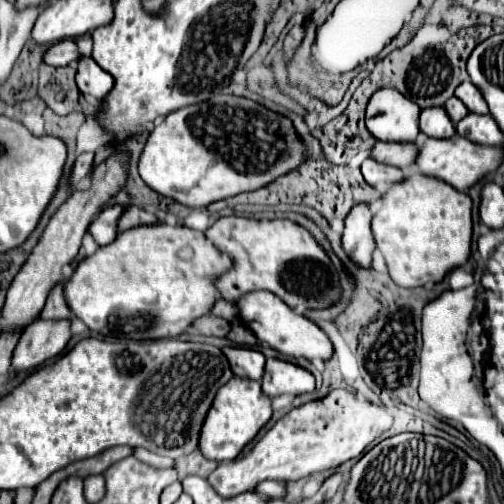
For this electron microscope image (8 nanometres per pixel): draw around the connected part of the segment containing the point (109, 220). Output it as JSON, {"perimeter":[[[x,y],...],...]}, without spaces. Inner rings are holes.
{"perimeter":[[[112,205],[112,207],[106,207],[92,223],[90,223],[90,235],[94,237],[94,241],[98,245],[108,245],[116,239],[116,225],[118,225],[118,219],[120,215],[124,213],[126,205]]]}

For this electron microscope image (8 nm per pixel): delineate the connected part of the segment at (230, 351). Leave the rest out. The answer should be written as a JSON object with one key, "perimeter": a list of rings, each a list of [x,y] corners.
{"perimeter":[[[224,347],[222,351],[228,357],[230,367],[232,367],[232,373],[236,377],[254,379],[254,381],[260,381],[262,379],[266,357],[260,351],[246,349],[246,347]]]}

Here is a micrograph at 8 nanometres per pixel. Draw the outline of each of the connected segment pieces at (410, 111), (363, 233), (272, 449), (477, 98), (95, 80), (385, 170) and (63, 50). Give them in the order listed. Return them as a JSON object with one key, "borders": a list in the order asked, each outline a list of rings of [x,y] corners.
{"borders":[[[[380,89],[374,93],[366,109],[366,127],[380,141],[414,143],[420,107],[396,89]]],[[[356,205],[346,217],[346,225],[342,233],[344,253],[362,269],[372,267],[372,251],[376,247],[370,231],[370,219],[372,213],[368,205]]],[[[334,389],[324,399],[310,401],[286,413],[264,433],[260,441],[254,443],[248,455],[220,463],[216,471],[210,473],[208,483],[220,497],[232,499],[240,495],[242,489],[256,489],[256,485],[266,479],[288,483],[336,469],[342,463],[362,455],[362,451],[374,439],[392,427],[392,421],[394,417],[386,407],[370,403],[366,397],[354,391]]],[[[464,81],[462,85],[458,85],[456,97],[458,97],[472,113],[480,113],[480,115],[486,115],[486,113],[488,113],[488,105],[486,105],[482,93],[480,93],[470,81]]],[[[80,57],[76,83],[78,83],[78,89],[82,95],[92,95],[100,103],[108,97],[108,93],[114,87],[112,75],[106,73],[92,57]]],[[[370,157],[362,163],[362,175],[364,175],[366,183],[372,185],[372,187],[392,185],[392,183],[400,183],[400,181],[404,181],[404,173],[402,173],[402,169],[392,167],[392,165],[378,163],[378,161],[370,159]]],[[[66,39],[66,41],[60,41],[60,43],[56,43],[54,47],[50,47],[46,51],[44,63],[52,65],[52,67],[66,67],[66,65],[76,63],[80,55],[82,53],[78,51],[78,45],[74,41],[70,41],[70,39]]]]}

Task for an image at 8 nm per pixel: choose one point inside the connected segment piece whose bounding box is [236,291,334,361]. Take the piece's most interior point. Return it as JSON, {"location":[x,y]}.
{"location":[271,320]}

